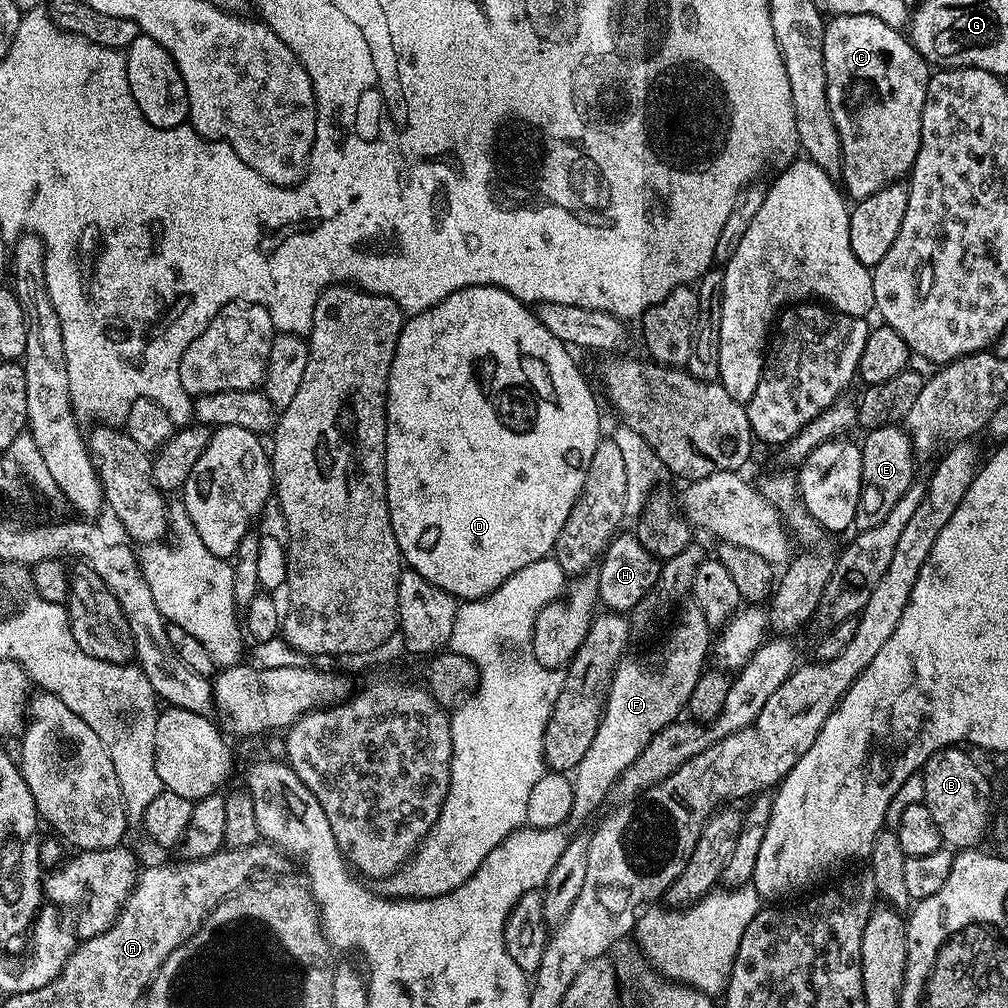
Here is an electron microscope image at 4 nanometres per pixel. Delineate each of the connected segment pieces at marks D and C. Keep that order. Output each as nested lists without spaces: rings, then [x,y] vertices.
[[[475,284],[458,290],[442,298],[442,302],[434,307],[409,315],[404,321],[404,329],[400,331],[398,346],[394,350],[394,362],[390,366],[388,397],[384,407],[388,423],[384,439],[384,473],[390,522],[403,563],[422,574],[426,582],[434,582],[434,586],[449,592],[457,601],[488,596],[498,590],[510,574],[518,574],[522,566],[545,559],[556,547],[558,530],[562,530],[562,526],[566,526],[566,518],[570,518],[570,510],[584,485],[590,458],[594,458],[594,450],[602,439],[596,396],[570,353],[569,346],[546,330],[529,305],[493,284]]]
[[[870,14],[833,15],[824,25],[822,58],[826,66],[826,98],[842,142],[842,188],[853,201],[865,200],[888,184],[903,181],[911,173],[920,149],[929,61],[920,55],[901,29],[888,26]]]

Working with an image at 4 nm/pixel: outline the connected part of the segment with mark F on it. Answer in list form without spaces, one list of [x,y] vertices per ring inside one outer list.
[[[691,598],[679,605],[675,620],[676,625],[661,648],[645,656],[636,656],[633,660],[621,660],[612,675],[612,683],[602,704],[598,734],[594,734],[594,742],[590,742],[586,758],[578,762],[570,776],[573,805],[567,825],[576,828],[574,830],[581,829],[578,827],[584,819],[609,797],[616,779],[624,773],[626,766],[630,766],[630,762],[634,762],[634,758],[638,758],[638,754],[642,754],[642,750],[646,750],[650,738],[687,709],[690,690],[694,690],[701,672],[705,671],[704,658],[707,654],[709,657],[714,632],[709,628],[702,610],[698,610],[698,602]]]

